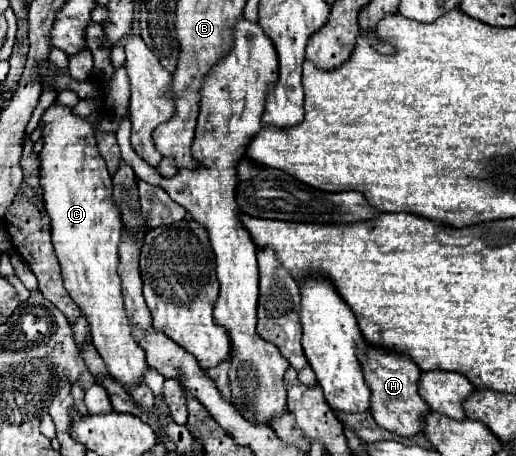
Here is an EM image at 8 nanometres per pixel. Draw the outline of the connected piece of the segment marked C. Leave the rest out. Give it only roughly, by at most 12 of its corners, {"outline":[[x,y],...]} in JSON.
{"outline":[[42,114],[40,184],[64,288],[112,378],[148,368],[94,126]]}

